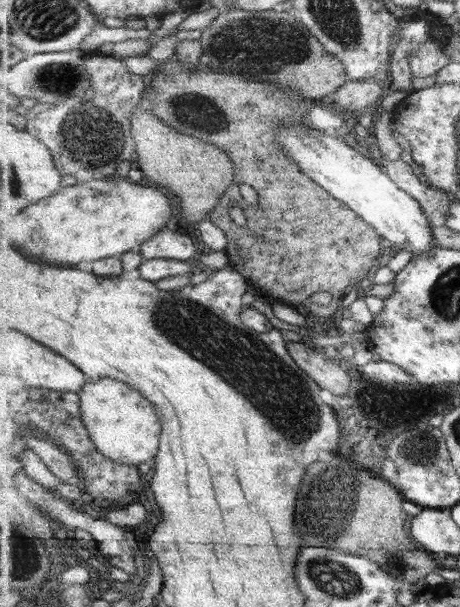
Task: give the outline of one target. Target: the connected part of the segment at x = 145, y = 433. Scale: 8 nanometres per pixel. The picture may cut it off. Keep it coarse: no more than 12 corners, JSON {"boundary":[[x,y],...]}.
{"boundary":[[88,381],[81,417],[118,464],[156,460],[163,422],[139,390]]}

